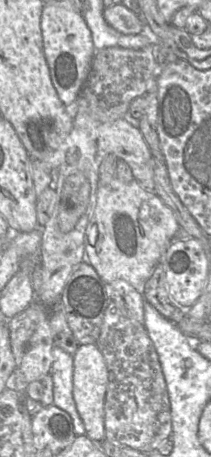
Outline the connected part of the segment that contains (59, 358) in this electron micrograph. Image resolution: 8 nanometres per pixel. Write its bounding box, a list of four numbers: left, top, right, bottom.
[50,345,85,435]

